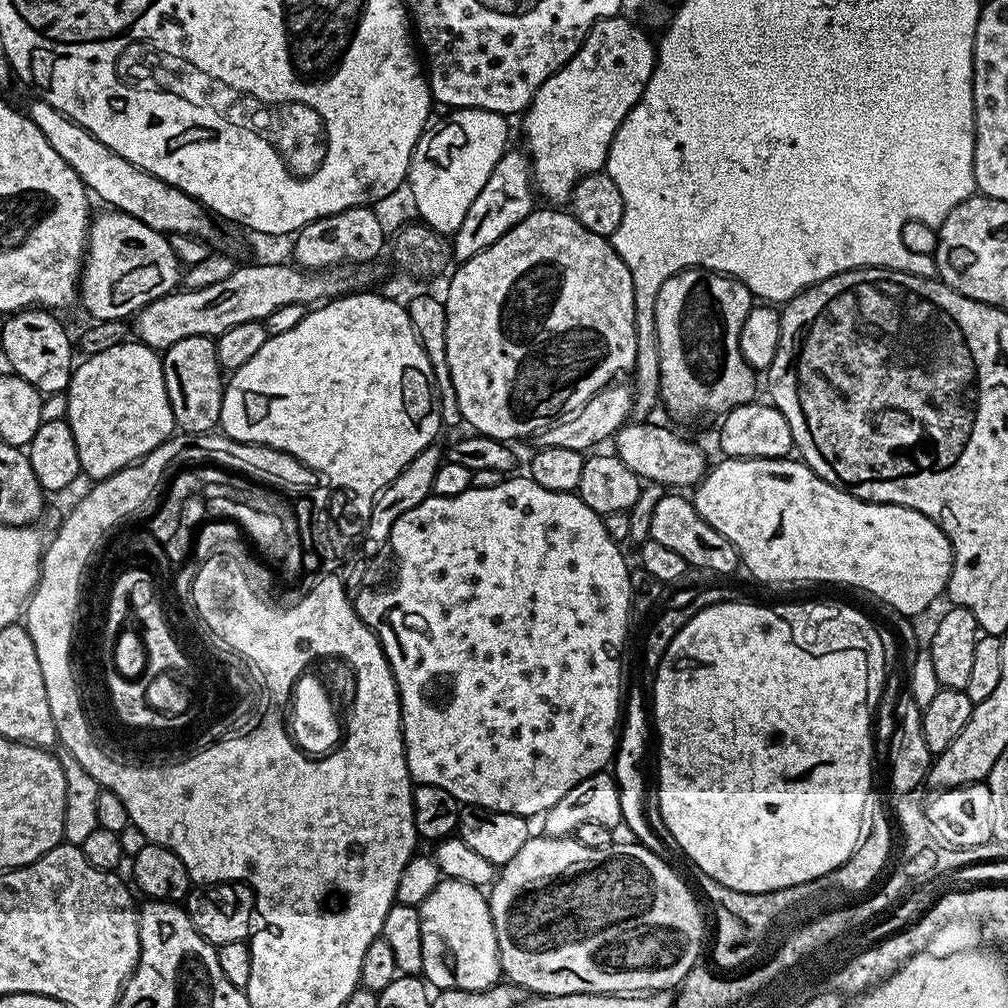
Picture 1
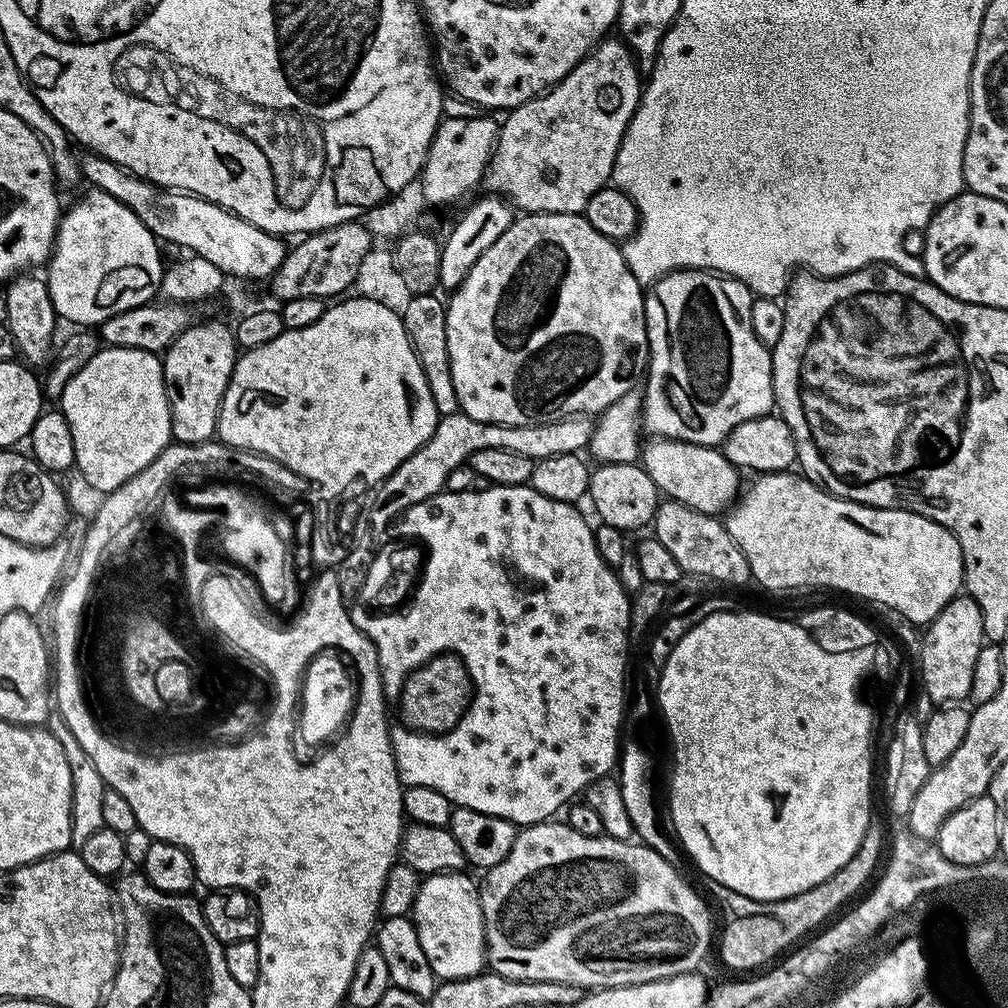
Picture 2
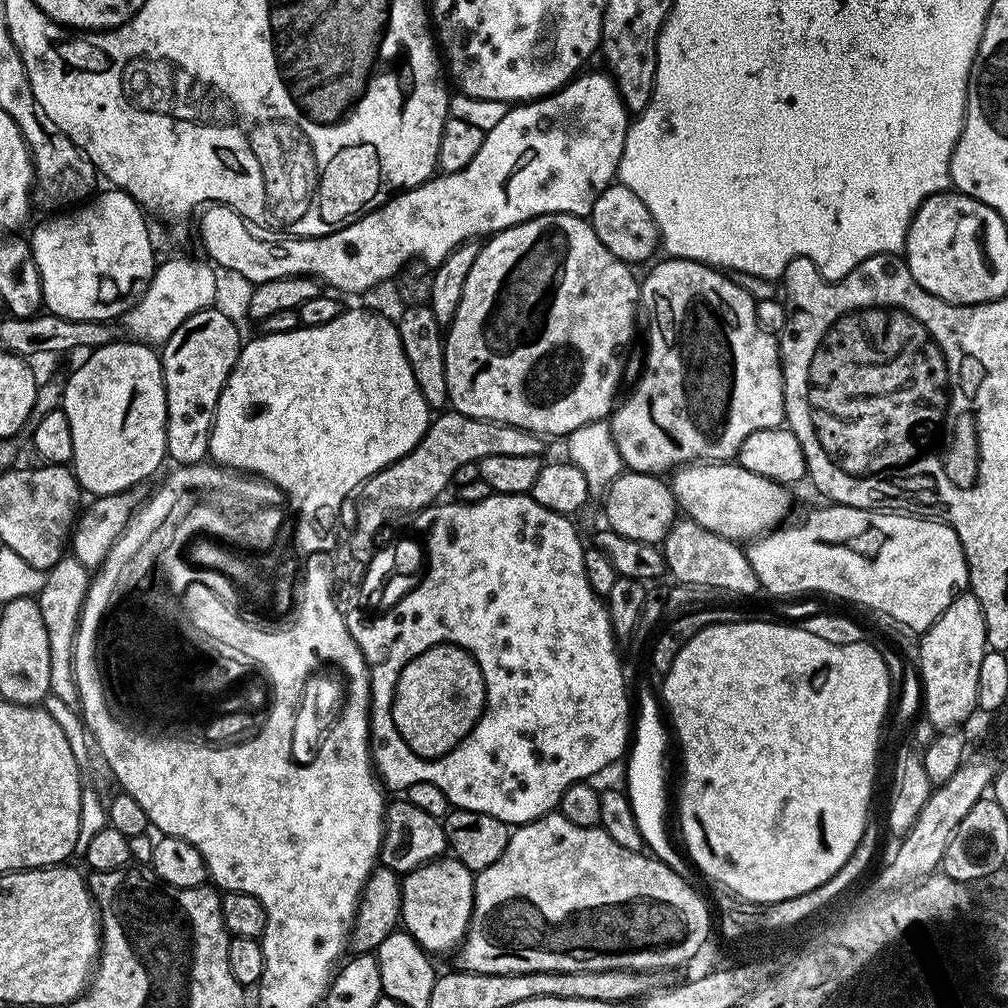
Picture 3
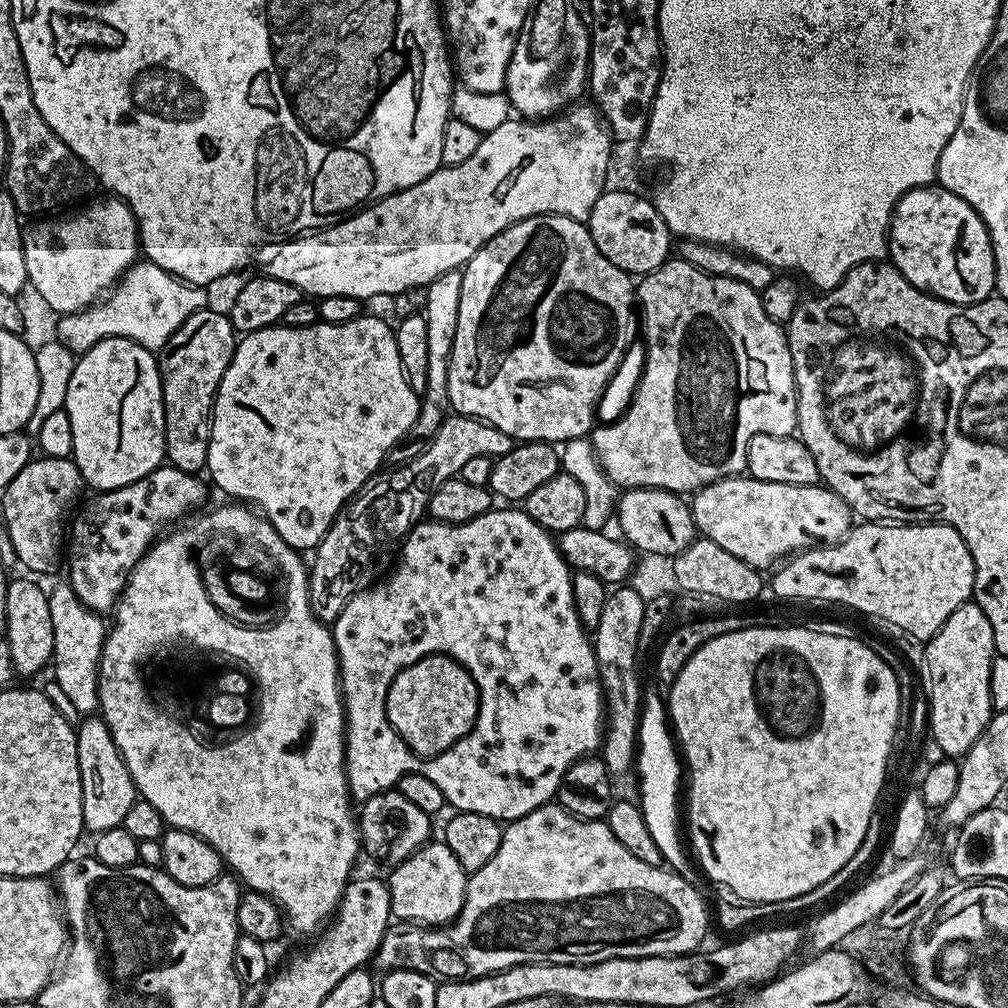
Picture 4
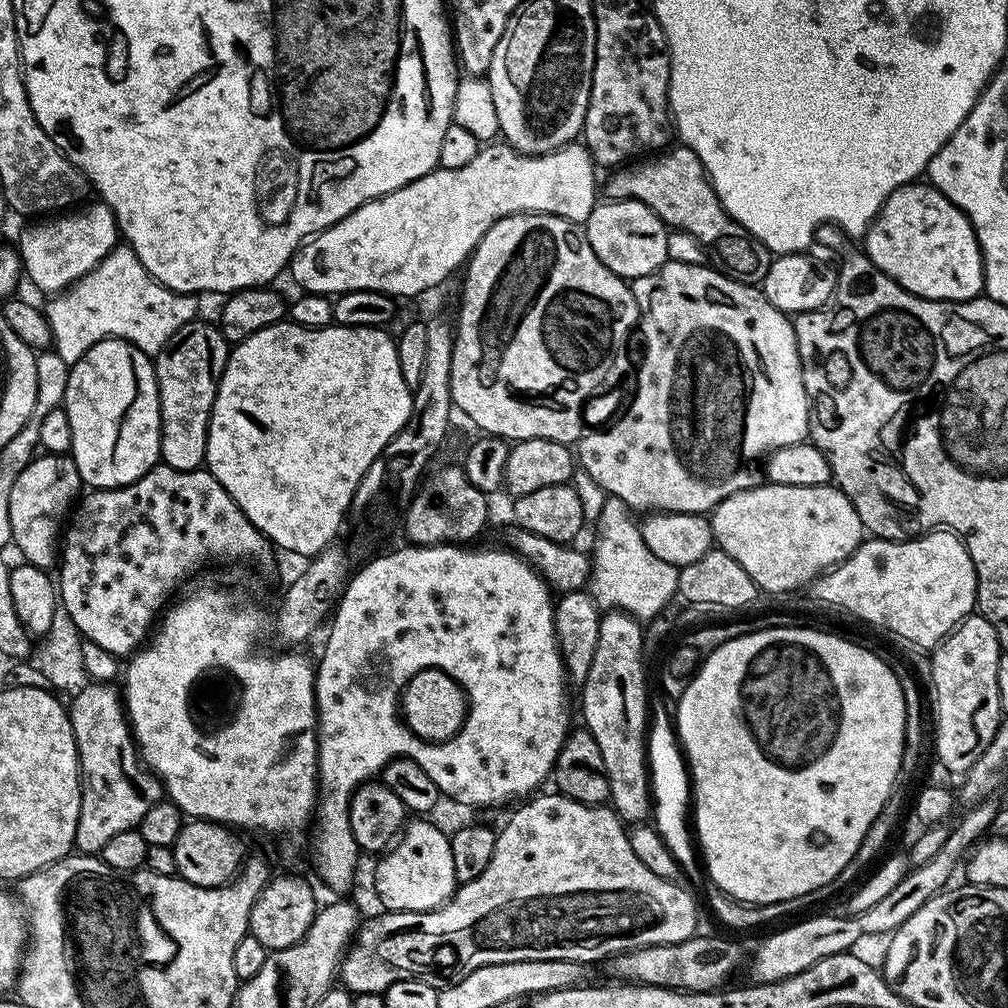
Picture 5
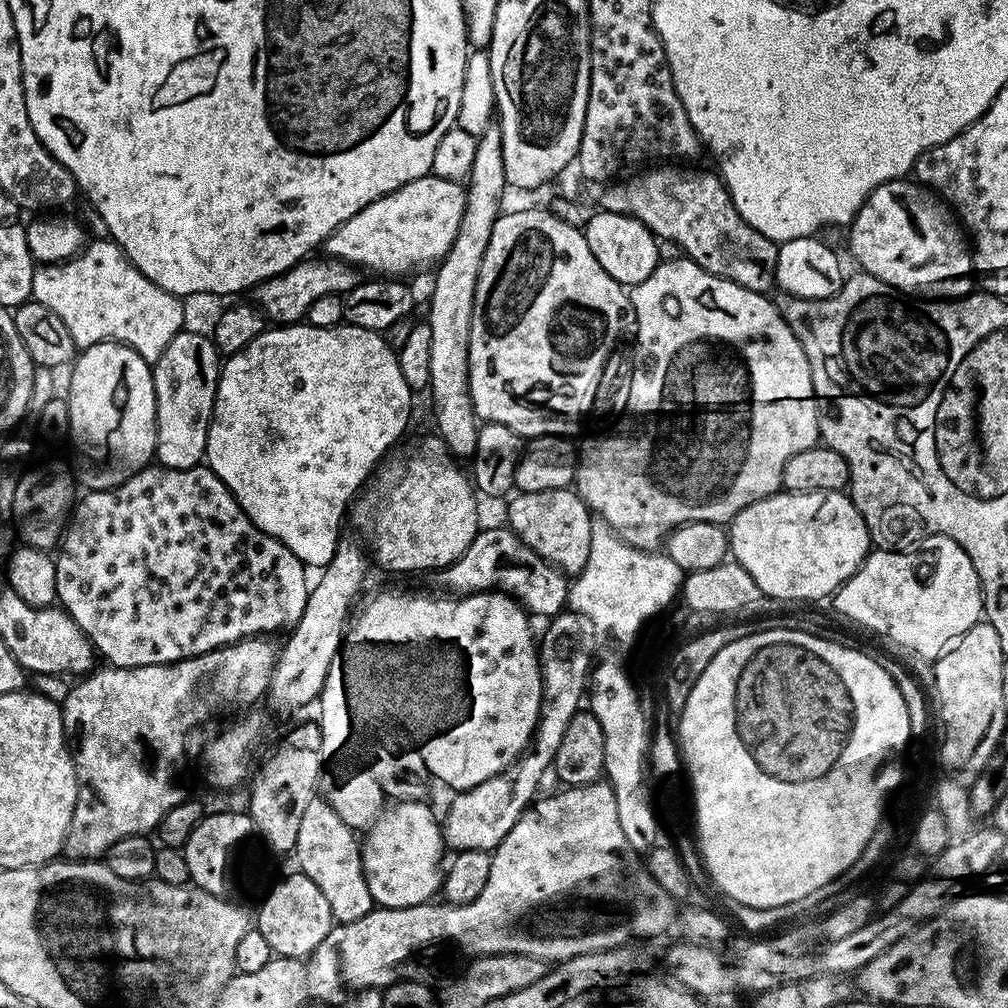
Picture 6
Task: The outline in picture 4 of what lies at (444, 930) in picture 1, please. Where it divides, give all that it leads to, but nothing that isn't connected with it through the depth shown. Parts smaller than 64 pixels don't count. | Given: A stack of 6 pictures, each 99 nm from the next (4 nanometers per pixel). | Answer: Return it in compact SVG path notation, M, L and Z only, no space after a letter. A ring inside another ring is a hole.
M442 842L423 844L401 864L395 865L386 876L390 890L390 906L393 917L400 922L411 922L425 926L451 924L464 905L468 889L468 876L464 867Z

